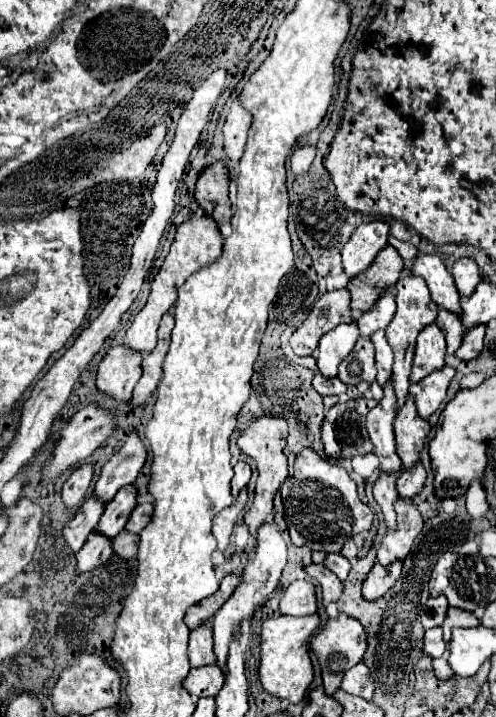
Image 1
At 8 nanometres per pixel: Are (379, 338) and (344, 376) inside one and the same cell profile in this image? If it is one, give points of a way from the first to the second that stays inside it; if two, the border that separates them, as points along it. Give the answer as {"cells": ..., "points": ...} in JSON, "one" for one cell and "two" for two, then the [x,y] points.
{"cells":"two","points":[[370,338],[374,342],[375,347],[375,366],[377,369],[377,377],[375,382]]}

